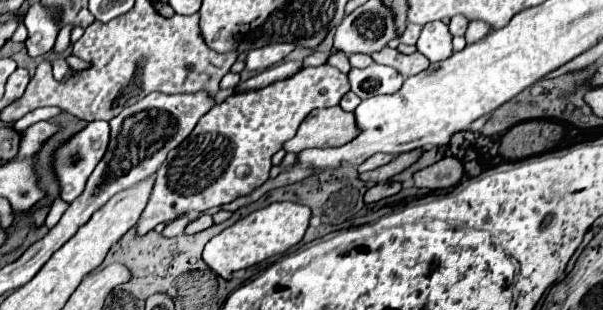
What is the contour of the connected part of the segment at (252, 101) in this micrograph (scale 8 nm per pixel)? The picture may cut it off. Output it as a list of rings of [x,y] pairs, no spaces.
[[[324,64],[318,68],[302,68],[298,74],[260,90],[236,92],[216,104],[198,120],[192,134],[168,154],[156,172],[154,190],[136,224],[136,234],[144,236],[154,230],[156,224],[168,224],[188,212],[220,208],[260,188],[268,180],[272,156],[286,140],[294,138],[302,120],[316,108],[336,106],[348,90],[348,76]]]

